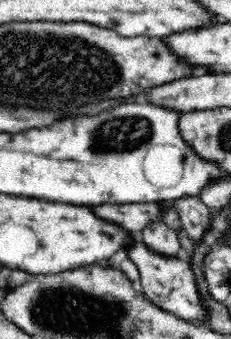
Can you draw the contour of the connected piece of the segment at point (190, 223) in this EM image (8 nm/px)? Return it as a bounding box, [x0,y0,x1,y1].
[172,196,212,244]

